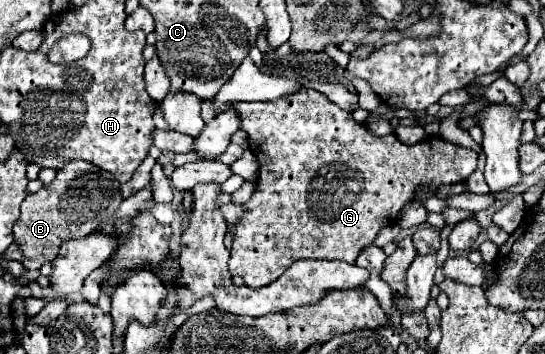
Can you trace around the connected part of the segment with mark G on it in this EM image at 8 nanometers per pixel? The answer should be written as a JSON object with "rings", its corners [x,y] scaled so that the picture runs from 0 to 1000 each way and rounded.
{"rings":[[[574,246],[563,251],[549,251],[549,263],[541,263],[541,274],[512,274],[505,285],[475,285],[475,291],[439,291],[428,297],[435,308],[435,319],[442,325],[442,364],[453,370],[457,381],[457,421],[472,438],[479,477],[475,477],[475,500],[472,500],[472,540],[464,545],[464,556],[453,568],[453,596],[446,624],[435,636],[431,653],[431,675],[428,675],[428,703],[424,703],[424,732],[420,732],[420,771],[428,777],[442,777],[450,805],[472,816],[483,805],[494,805],[497,794],[512,788],[523,760],[549,737],[549,732],[626,732],[637,743],[648,743],[655,732],[655,720],[662,715],[666,698],[681,692],[681,681],[692,669],[692,658],[706,641],[725,630],[728,602],[734,602],[739,579],[749,568],[760,565],[761,528],[772,517],[806,528],[809,517],[839,517],[857,506],[872,477],[875,477],[875,432],[868,421],[853,421],[842,410],[831,410],[809,387],[783,387],[780,398],[765,404],[765,410],[743,410],[732,398],[732,387],[725,376],[714,376],[706,387],[692,387],[684,381],[670,347],[655,347],[648,336],[648,325],[640,314],[629,314],[622,297],[615,297],[611,285],[600,280],[600,268],[585,263]]]}

